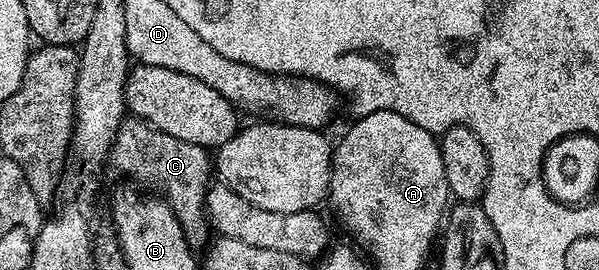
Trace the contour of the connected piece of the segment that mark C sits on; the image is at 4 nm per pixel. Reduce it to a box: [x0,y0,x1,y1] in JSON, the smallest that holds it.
[110,117,214,244]

